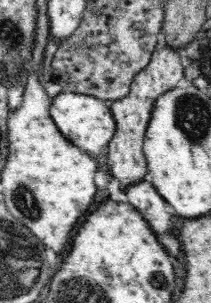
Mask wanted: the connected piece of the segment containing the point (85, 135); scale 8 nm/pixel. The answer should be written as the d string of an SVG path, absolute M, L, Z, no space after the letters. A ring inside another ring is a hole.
M62 91L54 98L51 98L49 114L60 130L60 133L72 145L86 153L94 153L98 156L107 151L107 148L116 133L116 122L112 115L109 102L100 100L92 95L80 94L72 91Z

